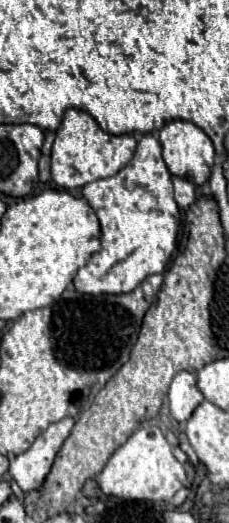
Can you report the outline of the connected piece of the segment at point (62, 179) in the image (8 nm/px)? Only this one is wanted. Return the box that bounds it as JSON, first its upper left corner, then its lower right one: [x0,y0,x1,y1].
[51,108,135,190]

